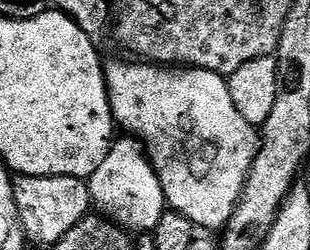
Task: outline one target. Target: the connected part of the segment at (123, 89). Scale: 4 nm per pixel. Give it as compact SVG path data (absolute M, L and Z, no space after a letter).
M109 61L105 62L104 68L106 70L106 94L108 95L108 99L110 100L110 109L114 112L114 120L117 122L119 126L122 125L127 134L133 135L138 138L139 141L142 142L143 145L146 146L146 156L150 158L151 163L154 165L154 170L156 171L156 175L160 179L160 183L162 184L162 190L164 191L164 195L166 196L167 206L173 212L182 213L185 217L191 221L199 230L202 231L214 231L210 229L215 229L215 231L221 231L225 229L227 223L232 219L232 215L236 211L236 207L238 206L238 202L242 200L242 188L246 186L246 180L250 178L250 168L252 167L252 163L256 159L256 155L258 154L258 146L260 144L260 133L255 126L250 125L248 123L248 119L244 119L244 115L240 115L240 111L236 111L236 103L232 103L232 91L230 90L229 80L223 74L213 73L212 71L204 71L203 69L196 69L193 67L167 67L164 65L159 65L157 63L138 63L142 65L129 65L126 61Z

